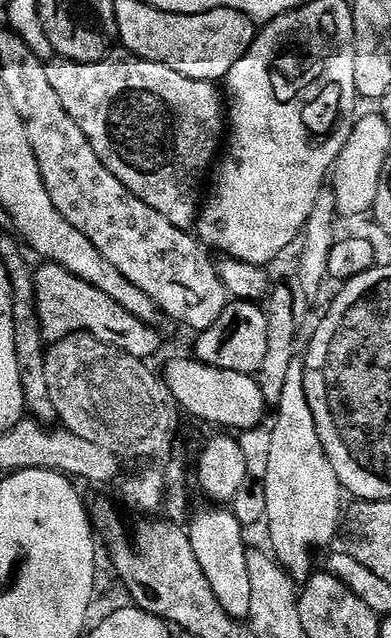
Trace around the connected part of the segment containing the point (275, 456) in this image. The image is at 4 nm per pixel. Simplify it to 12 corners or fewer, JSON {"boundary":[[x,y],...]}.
{"boundary":[[303,361],[270,428],[265,527],[291,580],[339,535],[324,454]]}

